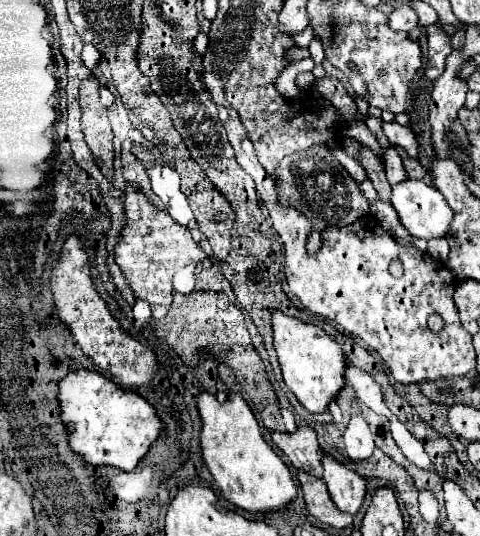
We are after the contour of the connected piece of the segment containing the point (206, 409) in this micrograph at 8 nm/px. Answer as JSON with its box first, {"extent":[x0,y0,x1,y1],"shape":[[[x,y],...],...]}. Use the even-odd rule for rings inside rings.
{"extent":[197,392,297,512],"shape":[[[201,392],[197,396],[197,410],[201,416],[201,458],[227,502],[247,512],[263,512],[281,508],[297,496],[287,464],[263,440],[261,428],[239,392],[225,402],[219,402],[209,392]]]}

